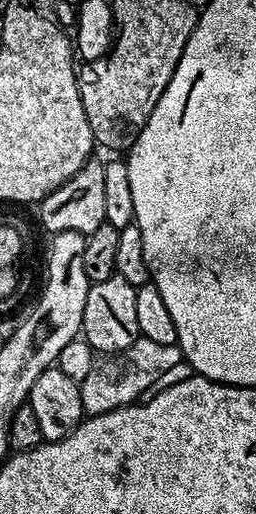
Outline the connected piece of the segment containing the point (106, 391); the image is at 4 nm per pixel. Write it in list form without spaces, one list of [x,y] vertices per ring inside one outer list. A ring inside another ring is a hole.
[[[142,336],[138,337],[135,343],[131,343],[131,347],[125,349],[120,361],[121,365],[115,366],[114,369],[94,367],[91,375],[87,375],[87,379],[79,383],[83,407],[88,416],[103,415],[119,407],[138,404],[150,391],[164,386],[174,376],[172,373],[183,365],[181,348],[176,344],[151,343],[151,339]]]

